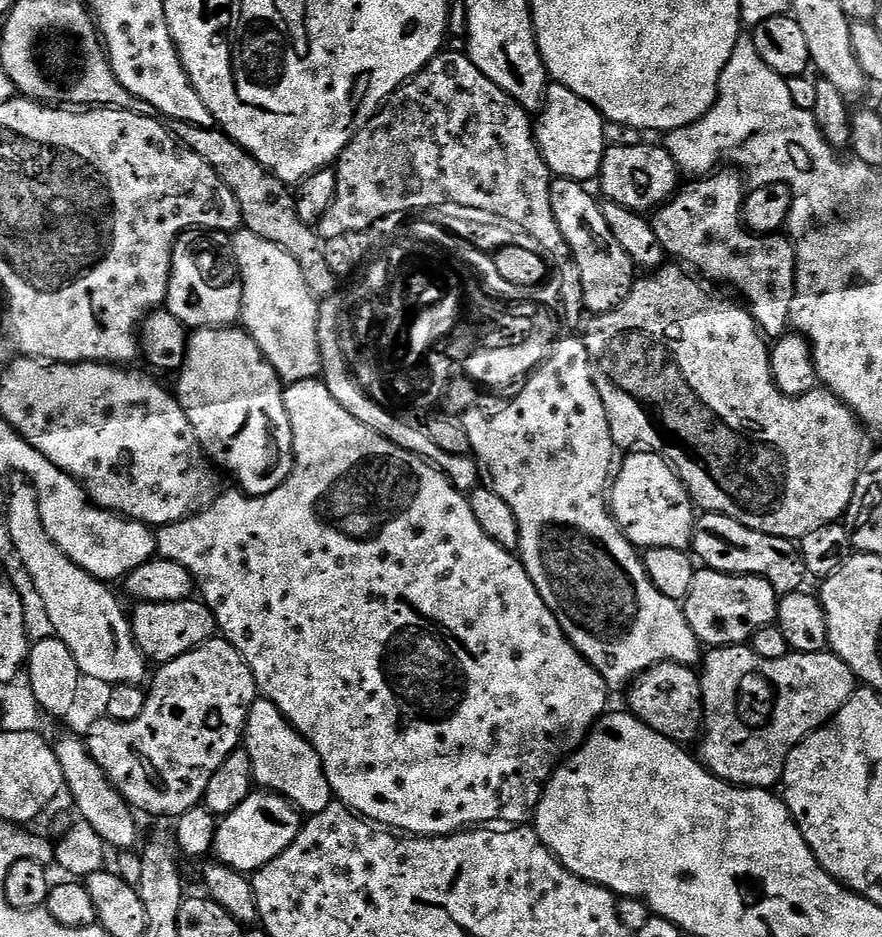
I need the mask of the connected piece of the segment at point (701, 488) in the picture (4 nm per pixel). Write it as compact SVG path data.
M668 262L651 274L641 275L625 300L614 310L593 315L592 321L588 324L588 333L583 333L582 339L588 348L592 363L592 377L602 398L602 406L606 406L610 434L617 449L657 452L676 469L680 481L684 483L684 488L692 497L693 505L697 509L729 516L742 522L742 526L750 530L798 542L806 534L810 534L810 530L818 530L818 526L837 523L841 519L840 515L847 508L849 511L853 507L856 498L856 483L860 477L862 457L865 455L865 429L862 427L860 417L847 404L843 404L833 392L827 390L815 390L801 396L788 396L783 393L772 377L772 353L769 341L747 307L741 306L735 299L723 300L720 296L711 296L695 275L692 277L687 274L692 275L683 267Z

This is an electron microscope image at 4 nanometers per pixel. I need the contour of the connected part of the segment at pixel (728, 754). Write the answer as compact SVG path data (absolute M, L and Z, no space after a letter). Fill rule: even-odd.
M730 644L712 648L703 657L699 669L704 722L699 737L699 759L719 780L746 788L775 789L781 783L786 758L794 746L802 743L816 729L824 727L835 716L858 687L858 677L836 657L835 652L792 652L786 658L758 658L751 646Z

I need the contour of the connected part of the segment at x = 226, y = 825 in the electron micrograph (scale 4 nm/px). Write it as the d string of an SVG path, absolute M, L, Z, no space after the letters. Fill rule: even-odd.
M254 790L229 816L223 817L216 826L214 856L217 861L234 870L251 874L266 866L282 850L294 842L302 827L302 813L285 796L277 796L267 790Z

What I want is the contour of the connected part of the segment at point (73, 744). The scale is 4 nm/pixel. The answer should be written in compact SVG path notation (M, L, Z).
M64 736L60 741L55 741L54 747L64 775L64 788L76 803L75 811L79 819L89 823L109 849L134 847L140 836L140 828L136 825L137 813L121 792L109 782L102 768L92 760L87 743L81 737L79 740L76 736Z

